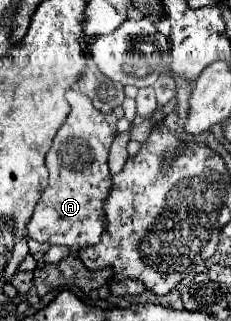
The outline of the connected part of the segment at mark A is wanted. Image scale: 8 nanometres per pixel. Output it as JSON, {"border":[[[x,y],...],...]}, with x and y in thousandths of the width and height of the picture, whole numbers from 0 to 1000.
{"border":[[[325,277],[290,283],[290,315],[307,327],[307,352],[247,408],[203,477],[212,576],[117,688],[117,738],[160,757],[342,776],[420,763],[446,707],[463,707],[446,620],[463,620],[463,595],[481,595],[463,483],[481,439],[506,421],[506,364],[489,352],[420,346],[394,308]]]}

